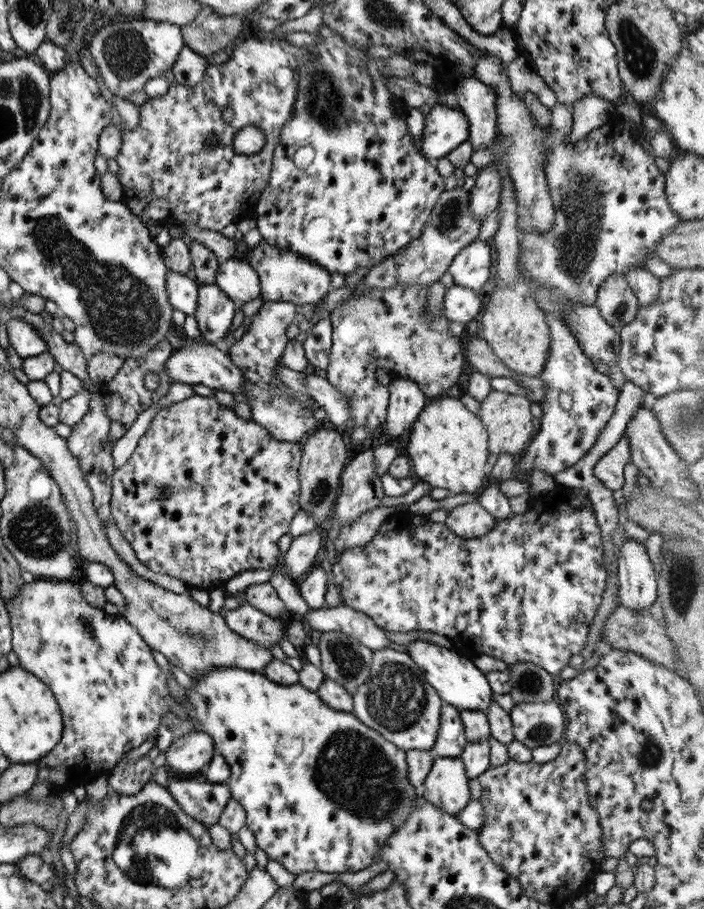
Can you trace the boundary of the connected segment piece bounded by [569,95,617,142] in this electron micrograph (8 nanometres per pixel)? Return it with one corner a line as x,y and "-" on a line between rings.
586,95
580,98
571,108
574,126
569,136
570,140
572,142
584,140
592,130
603,126
609,120
616,107
615,103
596,98
596,95

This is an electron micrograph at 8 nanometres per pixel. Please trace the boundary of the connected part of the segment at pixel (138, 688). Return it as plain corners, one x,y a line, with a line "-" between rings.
80,579
70,582
50,582
50,580
35,580
34,582
24,583
20,588
20,592
16,598
6,601
4,604
8,615
10,615
10,627
12,627
12,651
18,655
18,667
22,667
26,672
30,672
42,679
46,686
53,692
57,703
61,710
62,730
61,739
58,746
55,746
46,756
42,757
37,762
38,774
35,778
36,782
49,782
54,787
54,792
57,790
71,790
75,784
83,782
86,778
96,776
101,773
109,773
112,768
118,764
118,761
123,758
123,754
128,753
133,748
136,748
146,742
149,736
157,735
158,727
162,724
164,715
181,713
184,711
178,702
173,699
173,688
167,681
167,676
163,670
158,667
158,663
154,661
154,651
148,647
143,638
131,626
123,616
119,613
116,616
109,616
103,609
90,606
81,594

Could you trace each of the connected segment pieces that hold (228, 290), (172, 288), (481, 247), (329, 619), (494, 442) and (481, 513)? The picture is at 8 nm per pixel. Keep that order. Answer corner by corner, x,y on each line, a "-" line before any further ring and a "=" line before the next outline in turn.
226,259
219,263
215,284
232,300
245,303
261,296
258,273
246,259
=
173,270
167,272
167,291
170,304
175,310
180,310
190,316
195,314
198,305
199,283
187,275
181,275
=
476,240
458,251
449,266
454,284
481,291
492,274
494,249
492,242
=
345,605
310,610
301,618
305,618
312,629
320,630
323,633
343,632
373,652
388,648
390,644
384,629
379,628
366,614
=
492,389
481,402
481,421
487,428
488,450
492,454
524,454
536,434
537,421
530,413
530,402
522,395
508,394
=
478,501
458,505
448,512
445,523
459,537
466,539
486,536
497,520

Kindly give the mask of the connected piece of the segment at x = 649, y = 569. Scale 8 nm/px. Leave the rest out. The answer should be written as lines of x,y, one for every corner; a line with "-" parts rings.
626,537
617,559
620,603
634,611
646,610
658,600
654,565
646,552
641,542

